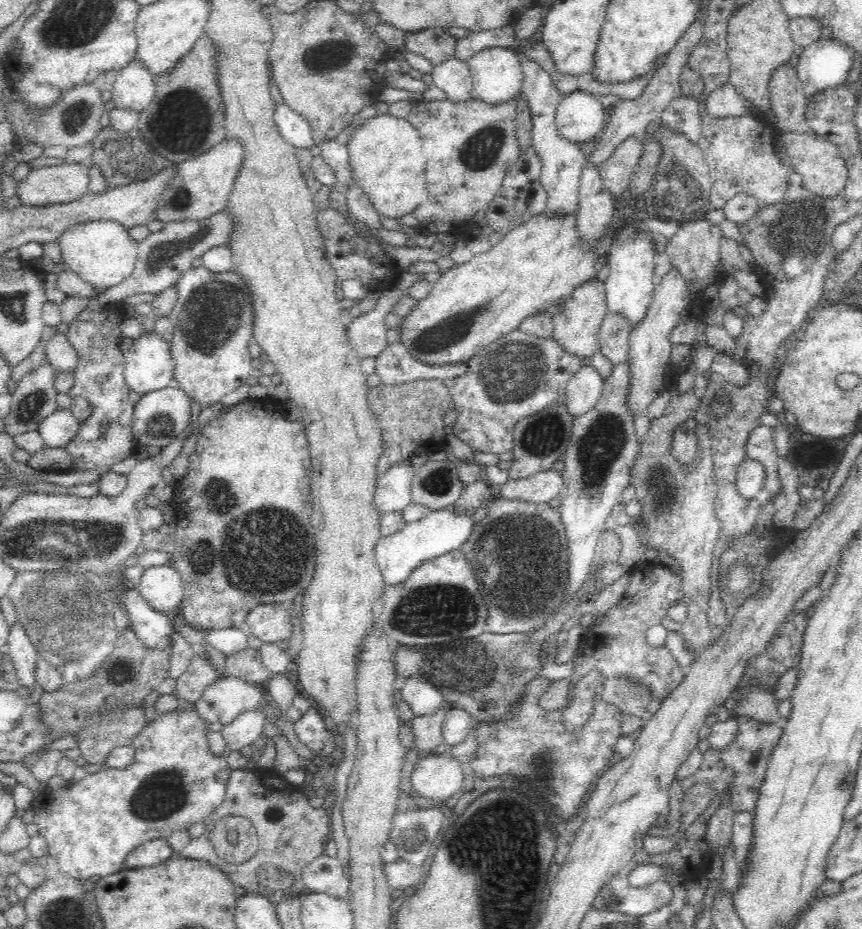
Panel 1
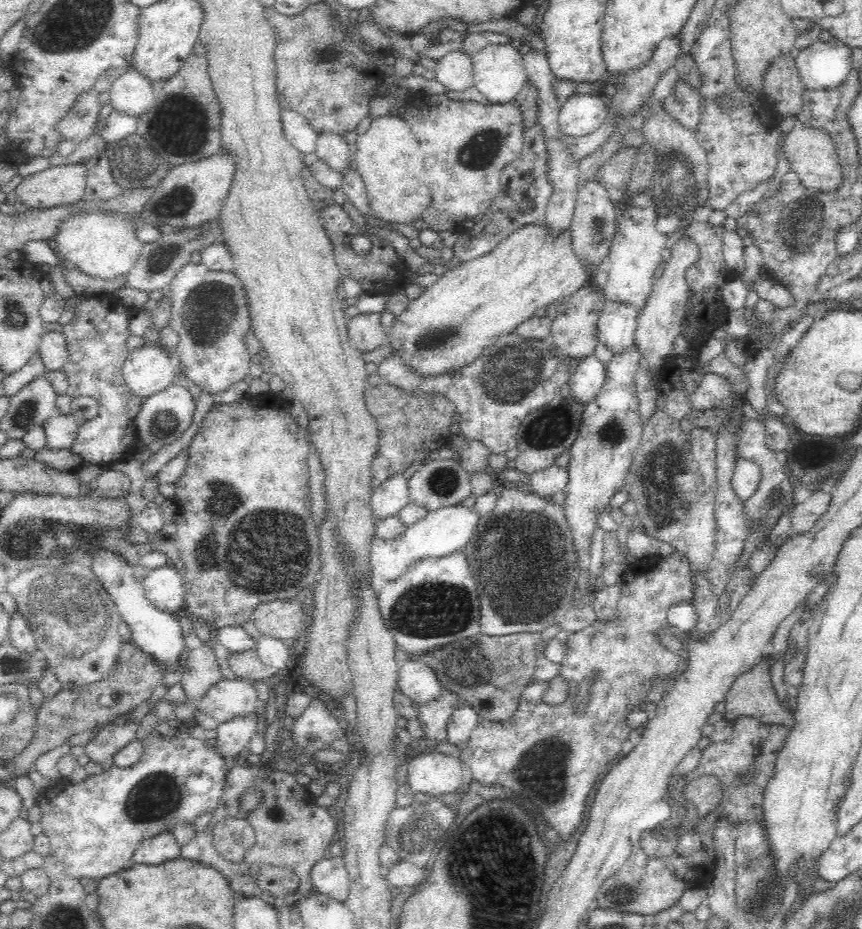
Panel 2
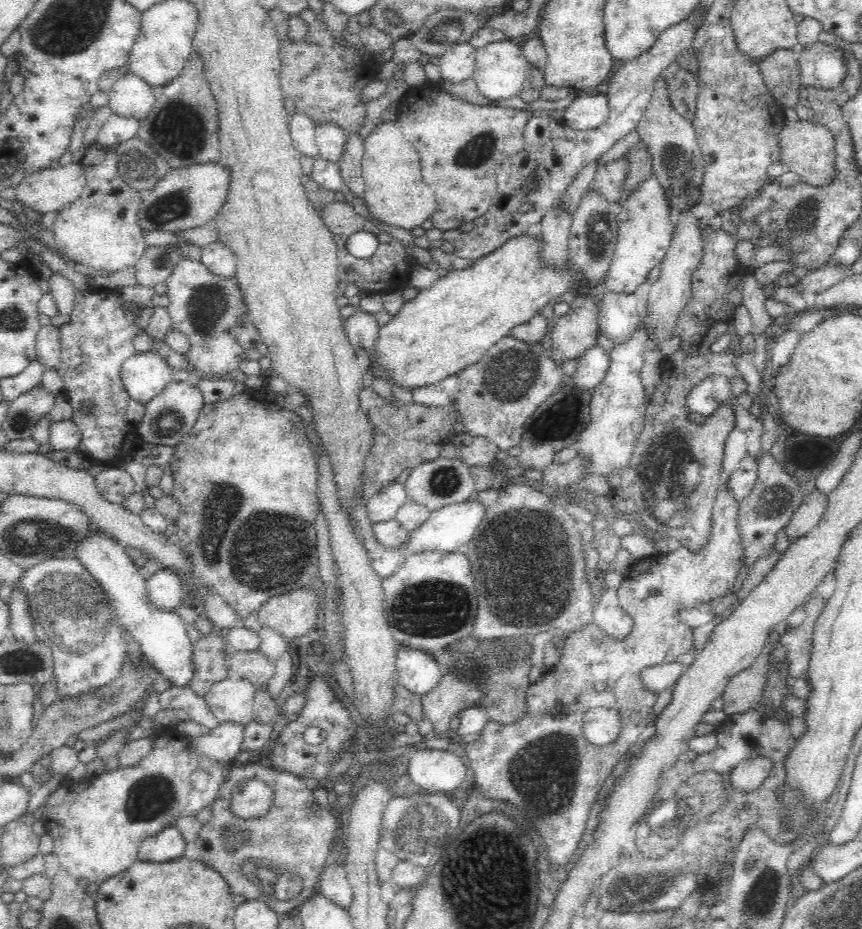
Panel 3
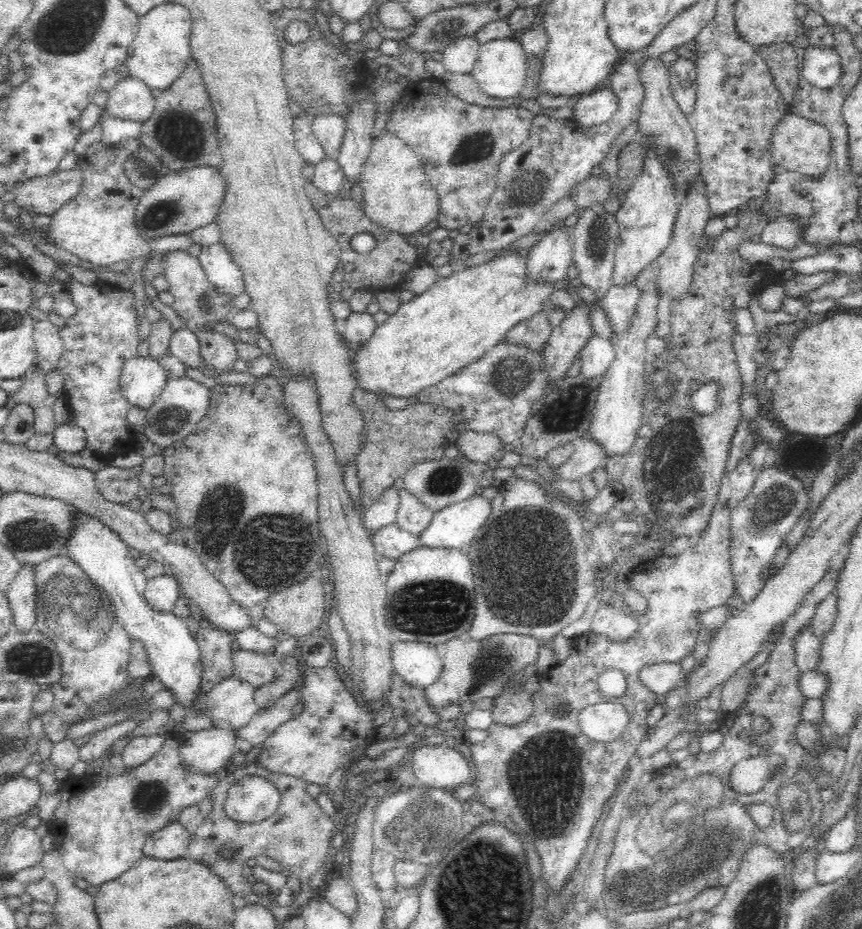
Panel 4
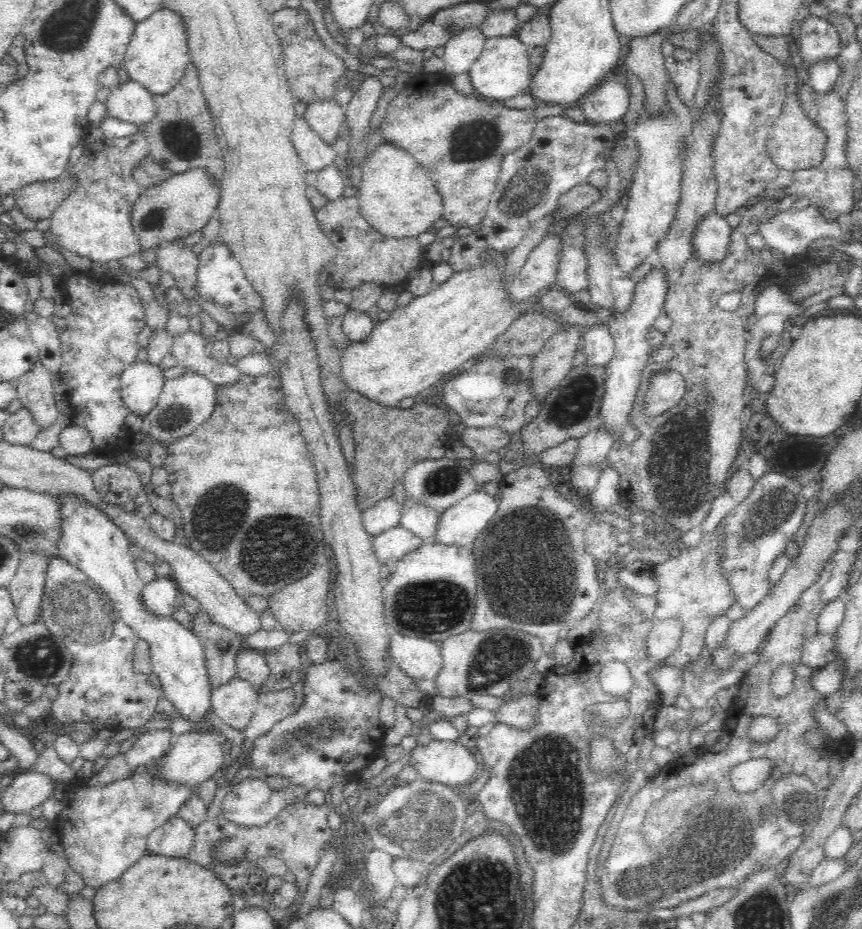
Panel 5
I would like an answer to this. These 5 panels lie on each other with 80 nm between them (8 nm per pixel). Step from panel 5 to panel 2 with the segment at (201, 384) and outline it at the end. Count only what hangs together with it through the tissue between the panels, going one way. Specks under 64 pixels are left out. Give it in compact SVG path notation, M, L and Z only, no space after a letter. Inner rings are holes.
M173 382L164 390L143 399L139 412L133 418L135 432L149 447L172 444L178 438L182 438L182 434L190 428L190 424L194 422L194 412L196 412L196 400L193 393L183 384Z

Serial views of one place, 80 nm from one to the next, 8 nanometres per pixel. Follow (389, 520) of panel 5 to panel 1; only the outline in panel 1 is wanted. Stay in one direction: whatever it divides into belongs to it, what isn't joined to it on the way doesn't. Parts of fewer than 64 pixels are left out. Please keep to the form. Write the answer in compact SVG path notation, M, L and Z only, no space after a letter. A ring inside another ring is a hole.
M402 461L377 478L373 503L378 515L401 512L412 502L410 487L414 472L410 461Z

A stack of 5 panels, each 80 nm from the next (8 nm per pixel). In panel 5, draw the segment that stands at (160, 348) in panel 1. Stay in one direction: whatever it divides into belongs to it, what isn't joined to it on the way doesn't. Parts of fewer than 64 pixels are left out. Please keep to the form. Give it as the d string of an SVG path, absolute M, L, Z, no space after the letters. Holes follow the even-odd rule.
M135 361L121 374L119 393L134 416L146 417L150 410L156 408L165 381L162 371L147 361Z

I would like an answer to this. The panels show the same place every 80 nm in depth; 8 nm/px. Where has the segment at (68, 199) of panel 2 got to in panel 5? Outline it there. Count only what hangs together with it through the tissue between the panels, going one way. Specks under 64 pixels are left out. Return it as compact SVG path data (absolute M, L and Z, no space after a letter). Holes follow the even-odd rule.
M64 175L50 181L27 185L14 194L15 207L32 221L51 218L67 194L72 192L72 188L74 181Z

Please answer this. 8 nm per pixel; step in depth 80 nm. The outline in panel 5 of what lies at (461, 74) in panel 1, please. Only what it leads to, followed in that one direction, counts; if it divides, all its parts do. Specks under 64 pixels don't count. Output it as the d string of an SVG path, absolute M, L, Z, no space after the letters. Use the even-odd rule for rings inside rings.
M482 25L462 27L457 34L446 42L444 75L468 73L476 58L483 52L487 37Z

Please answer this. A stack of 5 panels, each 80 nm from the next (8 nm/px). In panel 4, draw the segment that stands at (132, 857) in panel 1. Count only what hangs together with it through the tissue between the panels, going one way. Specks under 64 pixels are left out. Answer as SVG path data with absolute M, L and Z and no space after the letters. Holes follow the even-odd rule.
M176 818L154 831L146 839L143 848L144 856L154 856L164 860L186 857L192 838L193 835Z

